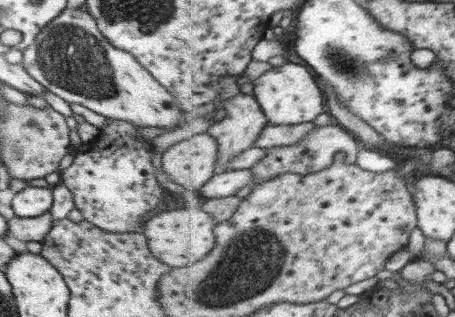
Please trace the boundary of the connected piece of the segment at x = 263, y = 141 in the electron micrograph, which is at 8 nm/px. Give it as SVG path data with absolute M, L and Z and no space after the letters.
M269 122L264 132L257 138L257 146L260 148L274 148L292 146L318 127L314 122L303 122L297 125L278 126Z

